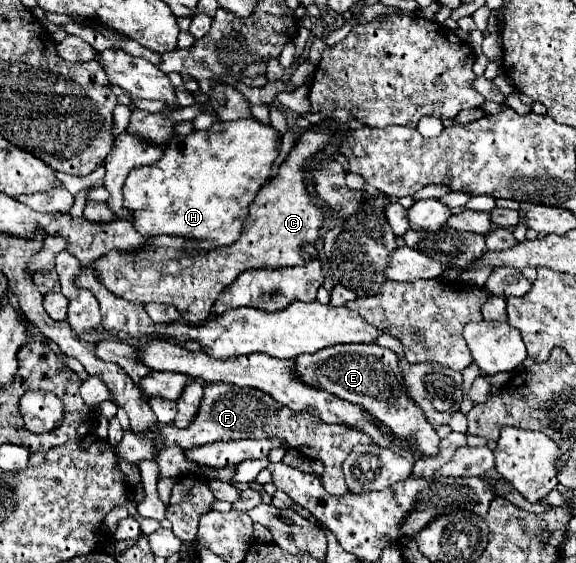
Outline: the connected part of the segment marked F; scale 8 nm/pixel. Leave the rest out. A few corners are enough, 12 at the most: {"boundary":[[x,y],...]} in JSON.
{"boundary":[[206,383],[186,429],[166,447],[282,439],[324,463],[322,485],[346,495],[346,455],[362,431],[302,417],[270,395]]}

